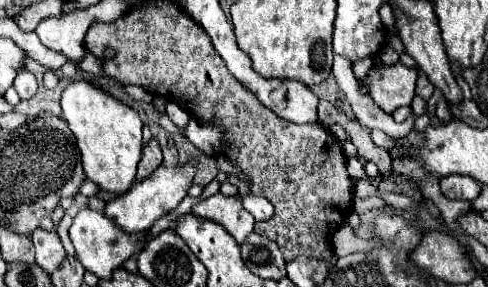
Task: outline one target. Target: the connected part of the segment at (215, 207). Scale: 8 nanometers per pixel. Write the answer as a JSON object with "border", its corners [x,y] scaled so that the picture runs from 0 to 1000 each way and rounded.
{"border":[[[453,672],[432,679],[432,686],[400,707],[395,742],[416,763],[453,777],[465,798],[465,812],[473,826],[482,826],[486,847],[494,833],[502,833],[502,819],[510,819],[510,805],[518,805],[518,791],[523,791],[523,763],[510,735],[502,735],[490,679],[477,679],[477,686],[465,686]]]}

